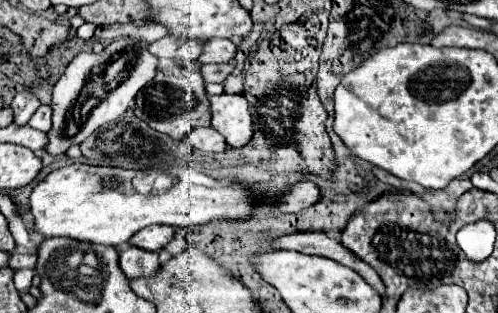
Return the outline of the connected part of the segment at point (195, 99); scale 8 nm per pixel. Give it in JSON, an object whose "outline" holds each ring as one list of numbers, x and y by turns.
{"outline":[[172,65,168,69,160,69,156,77,142,87,136,95,136,109,134,113,138,119,148,123,154,131,164,133,172,139,186,139,194,127,208,127,210,125,210,101,204,89,204,79,198,71,184,69,180,65]]}

